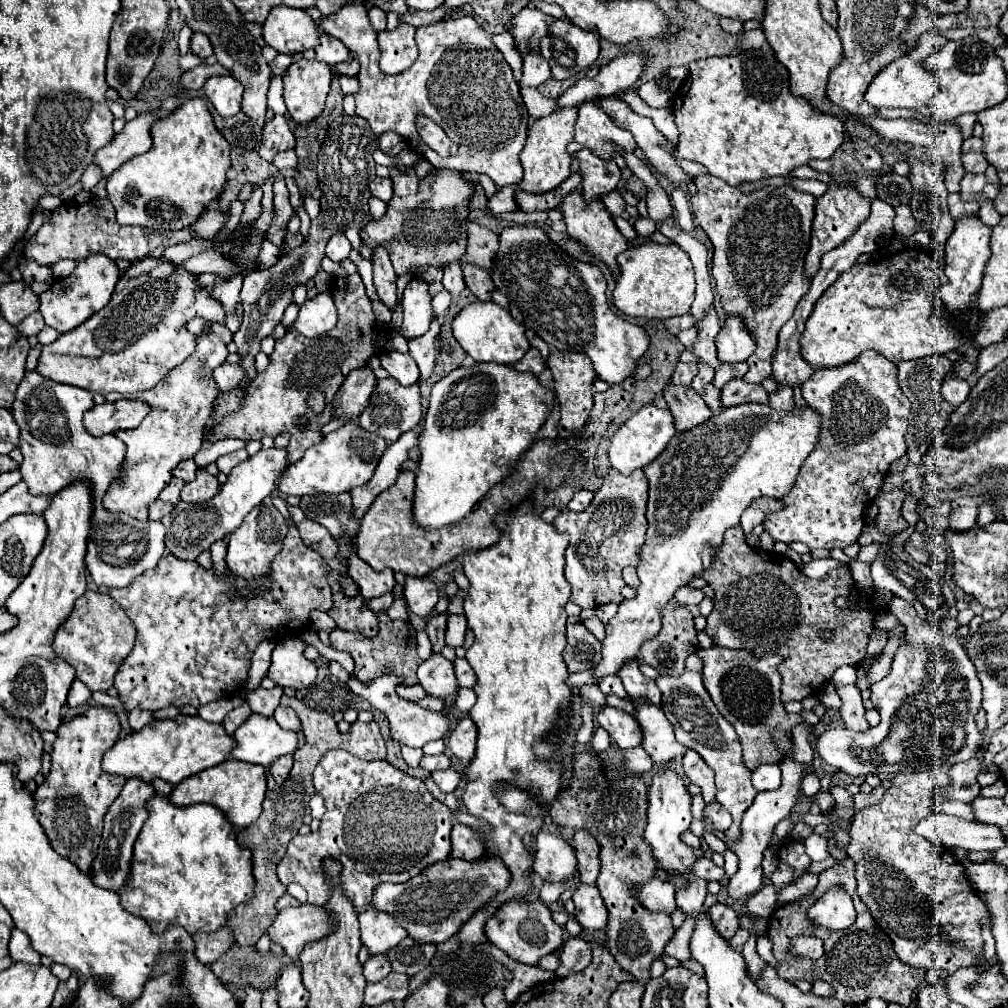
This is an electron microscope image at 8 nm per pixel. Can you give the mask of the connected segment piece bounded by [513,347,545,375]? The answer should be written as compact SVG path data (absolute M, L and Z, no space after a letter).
M531 347L531 349L527 351L527 355L525 355L519 363L515 363L513 367L515 367L517 371L529 371L529 373L533 373L533 375L541 375L543 369L545 369L545 361L543 361L539 349Z

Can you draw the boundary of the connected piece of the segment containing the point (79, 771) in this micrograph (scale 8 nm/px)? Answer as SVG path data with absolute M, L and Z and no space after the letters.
M91 705L83 715L63 721L51 751L51 773L33 793L33 799L37 801L35 815L53 849L75 861L81 871L91 869L103 831L103 817L127 781L121 779L121 775L109 775L101 769L101 759L119 739L119 731L119 717L109 707Z

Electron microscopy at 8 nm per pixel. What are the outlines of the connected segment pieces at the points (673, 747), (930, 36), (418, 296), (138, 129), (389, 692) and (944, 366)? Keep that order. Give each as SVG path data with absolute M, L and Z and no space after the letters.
M625 697L625 699L631 701L635 707L633 717L637 717L637 723L643 731L641 745L651 755L655 765L663 767L675 757L681 757L685 753L685 747L675 741L673 727L667 721L661 707L655 707L647 699L633 699L633 697Z
M937 29L921 35L921 39L917 39L917 47L911 53L895 59L881 73L877 73L877 77L871 81L871 85L865 93L865 99L869 103L873 103L877 109L881 109L881 107L921 109L921 107L929 105L929 99L933 99L933 95L937 95L937 79L931 73L927 73L925 69L921 69L921 61L937 49L939 39L941 39L941 35L937 35Z
M413 277L409 281L409 285L405 287L403 293L403 325L401 325L401 333L405 337L421 337L429 331L431 325L431 315L433 315L433 307L431 307L431 295L429 295L429 283Z
M151 113L137 115L133 121L127 121L125 129L119 135L115 135L115 139L107 147L95 153L93 163L101 169L105 179L131 157L141 155L151 149L149 129L155 119L157 115L151 115Z
M385 675L385 677L377 677L373 683L369 683L369 687L365 687L361 681L357 681L355 677L349 679L349 687L357 693L357 695L363 695L373 707L377 707L379 711L383 711L389 719L389 725L391 725L391 737L401 743L401 745L409 745L409 747L423 747L425 743L429 741L437 741L437 739L443 739L445 733L449 731L449 725L451 725L451 719L449 719L449 713L447 711L429 711L429 709L423 709L419 707L415 701L407 701L407 699L401 699L397 693L395 693L395 685L397 685L397 679L393 675Z
M933 355L933 357L923 357L917 361L901 361L901 363L897 363L897 367L899 367L899 385L911 401L909 427L907 427L907 435L905 435L907 443L909 443L907 457L911 463L921 467L925 451L931 447L933 437L941 433L941 429L949 421L949 415L953 413L953 407L949 407L949 403L945 403L945 399L941 399L941 393L937 393L941 381L951 371L953 361L947 359L945 355Z

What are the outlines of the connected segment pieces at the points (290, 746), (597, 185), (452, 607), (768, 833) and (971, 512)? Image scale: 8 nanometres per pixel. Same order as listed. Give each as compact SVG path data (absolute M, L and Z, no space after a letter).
M253 713L237 731L235 731L237 747L231 755L239 761L257 763L257 765L271 765L277 757L295 753L297 749L297 733L285 731L277 725L273 717L265 719L263 715Z
M587 148L579 151L575 157L577 157L577 167L583 175L585 201L591 201L595 197L603 197L617 187L621 171L614 160L607 162L591 153Z
M457 591L457 595L451 599L451 603L449 603L449 613L451 615L461 615L463 613L463 601L465 601L465 597L467 597L467 591Z
M783 759L779 763L781 771L783 771L783 785L775 791L763 791L763 793L757 793L755 801L751 803L751 807L745 811L743 819L741 819L741 835L737 839L725 839L723 833L714 830L715 835L725 843L729 843L729 849L739 857L739 871L729 879L729 895L737 901L743 901L745 897L753 895L761 883L763 883L763 869L761 869L761 861L763 861L763 851L771 845L773 841L773 833L775 833L775 827L787 819L787 815L791 813L795 801L797 801L797 793L801 789L801 773L803 773L803 765L795 763L793 759Z
M979 503L977 507L955 505L951 509L951 515L949 515L949 527L955 529L955 531L969 531L969 527L975 525L975 519L977 519L977 513L979 513L981 505L983 503Z

